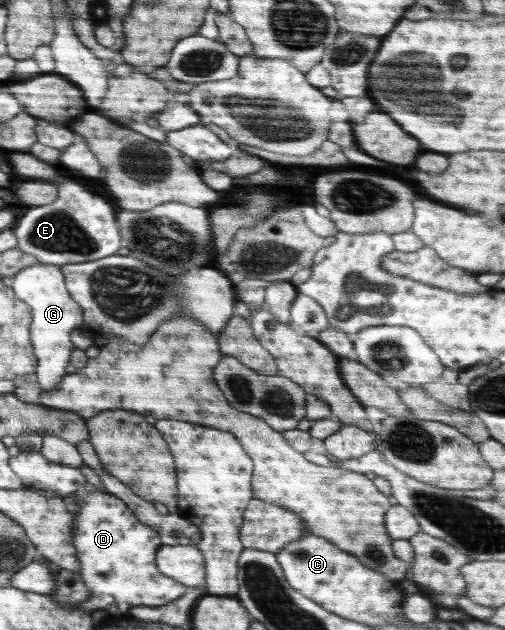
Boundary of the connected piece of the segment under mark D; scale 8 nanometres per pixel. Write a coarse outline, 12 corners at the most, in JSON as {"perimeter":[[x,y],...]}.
{"perimeter":[[88,483],[72,540],[89,599],[111,614],[163,606],[188,586],[125,502]]}

